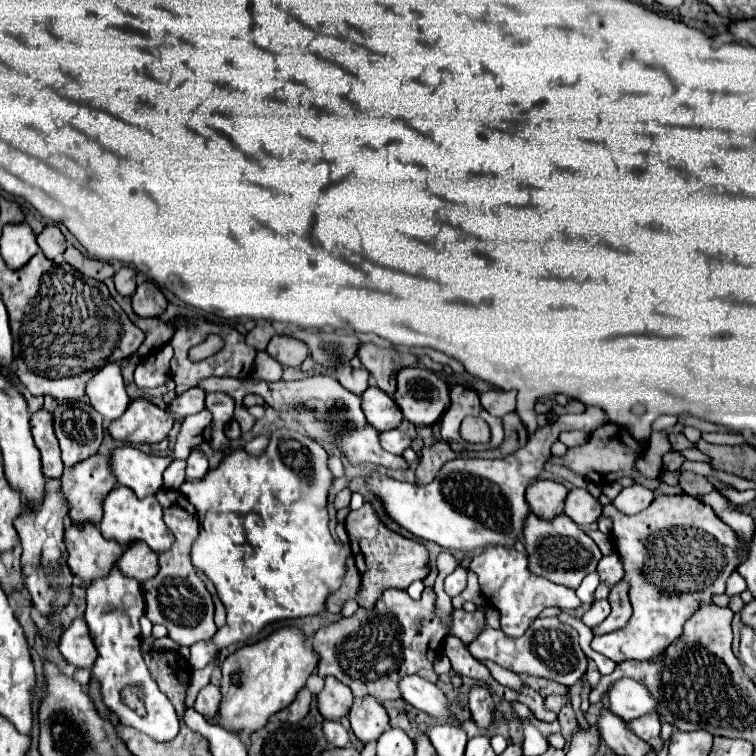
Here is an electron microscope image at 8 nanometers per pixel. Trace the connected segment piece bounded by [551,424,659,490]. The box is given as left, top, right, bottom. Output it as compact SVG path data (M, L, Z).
M603 424L601 428L597 428L591 438L583 444L583 446L575 446L575 448L569 448L565 456L553 456L553 464L559 464L559 466L565 466L569 468L571 472L583 476L585 480L591 480L593 484L597 486L605 486L609 482L615 482L623 476L631 476L635 478L639 484L655 490L659 486L659 480L647 480L643 478L637 470L635 470L635 460L643 454L643 444L637 442L625 428L621 426L615 426L615 424Z

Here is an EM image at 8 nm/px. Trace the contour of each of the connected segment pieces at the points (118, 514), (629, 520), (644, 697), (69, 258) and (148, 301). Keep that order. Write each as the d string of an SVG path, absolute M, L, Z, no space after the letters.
M117 486L109 492L109 496L103 502L103 520L99 524L99 530L105 538L117 540L119 544L131 544L131 542L147 542L151 546L151 550L161 552L171 548L173 544L173 534L169 532L169 528L163 522L163 512L161 512L161 504L155 500L155 496L147 496L143 500L139 500L135 496L135 492L131 492L127 486Z
M657 494L649 508L635 516L619 512L613 504L603 506L603 514L613 520L611 538L625 570L623 580L629 582L633 616L623 630L595 636L591 648L617 664L625 660L655 660L681 636L683 624L701 604L713 604L713 598L689 598L685 594L707 596L713 588L715 596L723 594L727 578L739 566L741 550L749 552L751 542L743 544L707 504L687 494Z
M621 678L607 690L609 710L621 716L625 722L641 718L645 714L657 714L657 700L651 698L645 684L631 678Z
M69 246L63 256L65 256L65 262L69 262L81 274L85 274L89 278L95 278L95 280L105 280L105 278L113 276L113 272L115 272L111 264L95 260L95 258L89 258L89 256L81 254L75 246Z
M153 282L139 284L133 294L133 310L141 318L153 318L163 314L165 300L161 296L161 290Z

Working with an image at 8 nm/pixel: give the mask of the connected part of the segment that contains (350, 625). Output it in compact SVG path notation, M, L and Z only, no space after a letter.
M387 588L379 596L373 608L359 608L353 616L341 618L339 622L331 626L323 626L313 636L313 648L319 652L321 660L317 666L319 676L335 676L343 684L347 684L355 698L363 696L375 696L379 702L385 700L399 700L399 680L401 676L423 676L425 680L431 680L433 684L439 680L439 676L433 670L433 660L439 654L439 646L445 638L445 630L439 624L439 618L435 616L435 592L433 588L425 588L421 600L413 600L405 590Z

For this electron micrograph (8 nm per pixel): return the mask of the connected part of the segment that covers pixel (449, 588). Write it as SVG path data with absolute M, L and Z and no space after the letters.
M457 566L455 572L445 578L445 592L453 598L453 596L461 594L465 590L465 586L467 586L467 568Z

